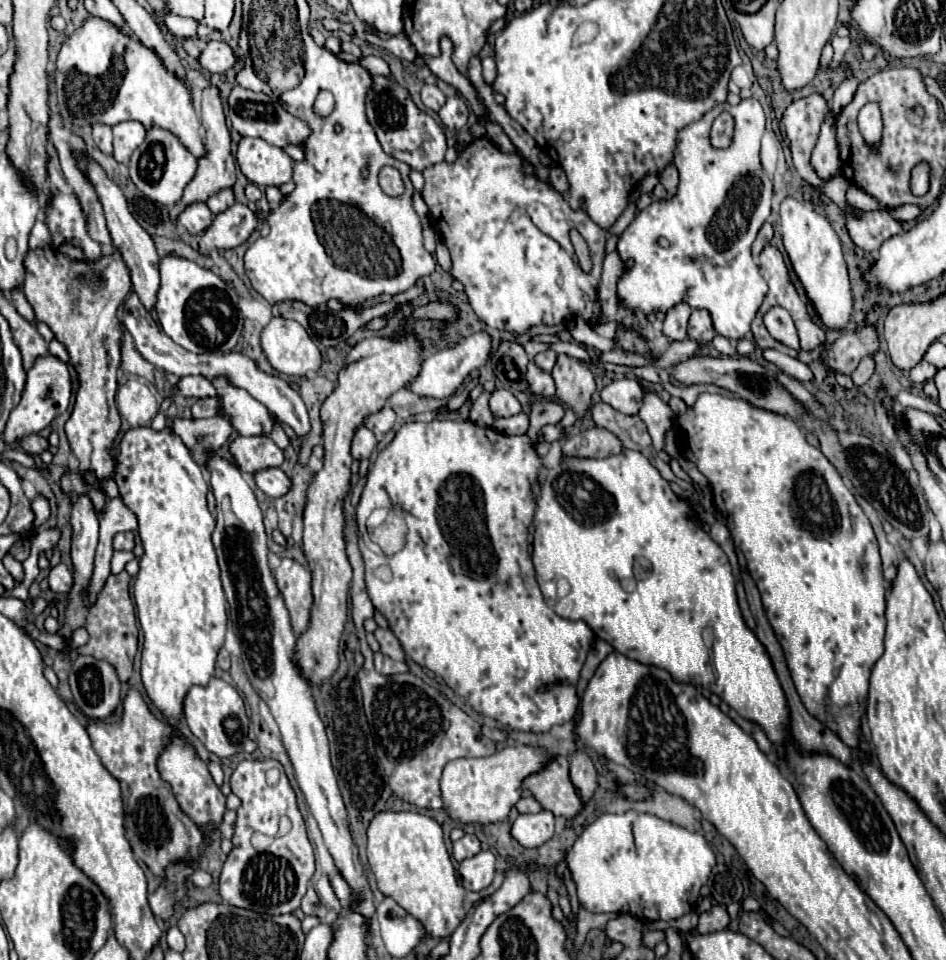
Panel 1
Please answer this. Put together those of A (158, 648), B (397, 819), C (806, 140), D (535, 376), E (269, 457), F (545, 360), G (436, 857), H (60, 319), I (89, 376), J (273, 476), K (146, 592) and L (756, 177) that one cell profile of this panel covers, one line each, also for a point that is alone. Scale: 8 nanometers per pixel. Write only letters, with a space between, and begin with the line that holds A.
A K
B G
C
D
E
F
H I
J
L

